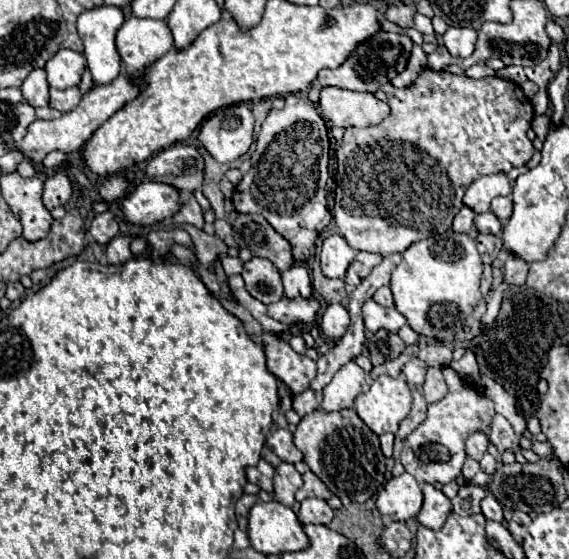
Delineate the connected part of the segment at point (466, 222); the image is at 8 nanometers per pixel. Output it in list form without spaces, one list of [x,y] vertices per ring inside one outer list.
[[[463,206],[461,210],[459,210],[459,214],[455,216],[455,220],[453,220],[453,232],[469,232],[471,228],[473,228],[473,218],[475,218],[475,214],[471,212],[471,208],[467,208],[467,206]]]

